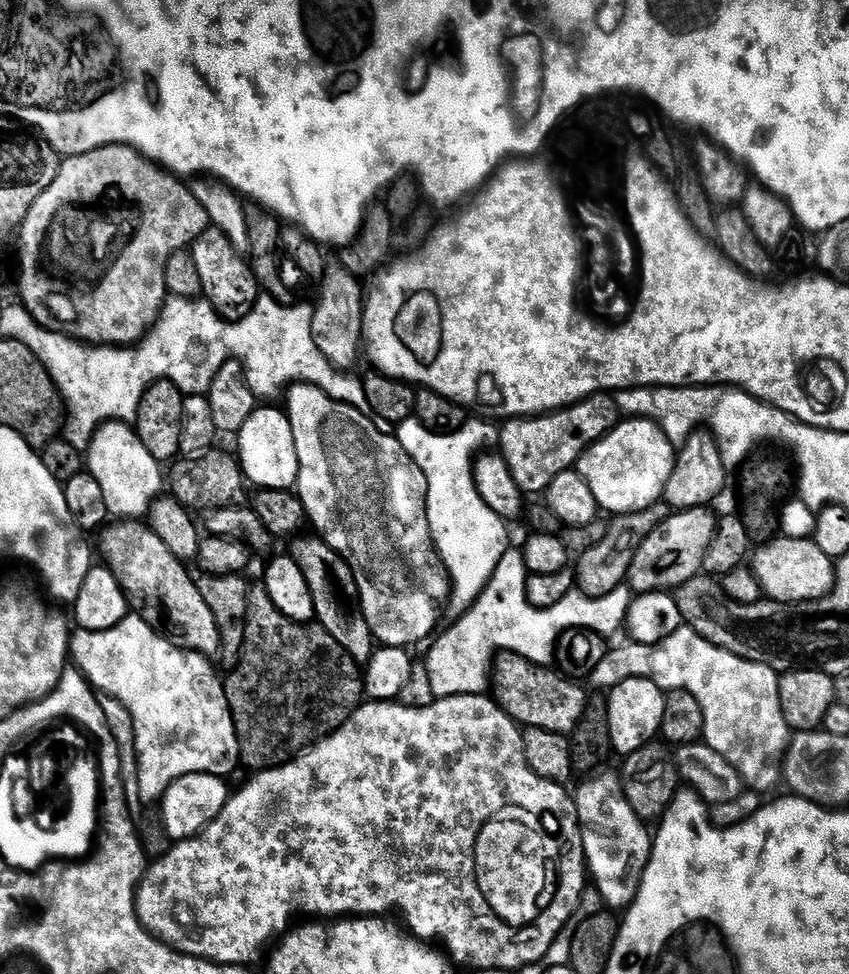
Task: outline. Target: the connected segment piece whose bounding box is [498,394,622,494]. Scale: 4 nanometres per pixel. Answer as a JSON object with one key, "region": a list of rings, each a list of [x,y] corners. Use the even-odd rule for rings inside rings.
{"region":[[[611,395],[588,396],[559,412],[503,421],[501,428],[504,429],[498,432],[498,452],[520,491],[540,494],[554,477],[569,471],[589,447],[599,442],[621,420],[621,412]]]}

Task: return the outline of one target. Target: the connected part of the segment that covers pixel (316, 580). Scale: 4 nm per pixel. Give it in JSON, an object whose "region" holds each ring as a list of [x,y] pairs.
{"region":[[[319,538],[300,540],[290,549],[290,555],[302,570],[302,578],[306,578],[306,586],[310,590],[310,598],[314,602],[312,611],[315,623],[338,642],[353,660],[367,662],[374,653],[374,637],[370,626],[358,611],[358,597],[352,579],[350,566],[331,546]]]}

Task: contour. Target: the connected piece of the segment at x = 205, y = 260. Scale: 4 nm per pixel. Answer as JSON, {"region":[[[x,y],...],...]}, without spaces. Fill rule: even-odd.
{"region":[[[215,226],[209,227],[207,232],[203,232],[190,245],[190,255],[197,276],[201,280],[203,299],[215,307],[217,316],[223,317],[226,321],[243,318],[244,313],[258,299],[256,278],[249,261]]]}

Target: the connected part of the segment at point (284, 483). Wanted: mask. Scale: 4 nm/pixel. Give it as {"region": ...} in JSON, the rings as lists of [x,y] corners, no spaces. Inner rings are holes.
{"region":[[[260,406],[245,420],[238,431],[240,438],[240,456],[238,463],[243,475],[256,483],[257,489],[278,488],[288,490],[295,485],[298,478],[298,454],[294,450],[292,427],[287,415],[276,406]]]}

